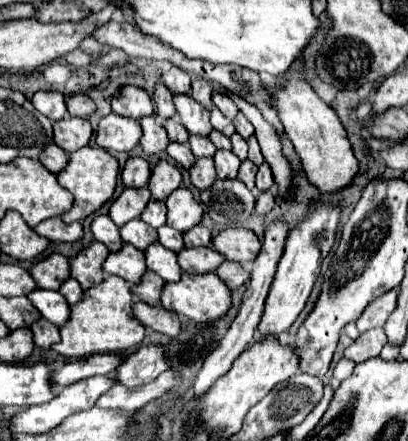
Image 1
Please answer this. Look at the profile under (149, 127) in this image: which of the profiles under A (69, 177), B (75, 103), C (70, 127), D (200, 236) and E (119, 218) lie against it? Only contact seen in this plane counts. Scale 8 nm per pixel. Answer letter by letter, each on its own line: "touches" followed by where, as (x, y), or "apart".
A: apart
B: apart
C: apart
D: apart
E: apart

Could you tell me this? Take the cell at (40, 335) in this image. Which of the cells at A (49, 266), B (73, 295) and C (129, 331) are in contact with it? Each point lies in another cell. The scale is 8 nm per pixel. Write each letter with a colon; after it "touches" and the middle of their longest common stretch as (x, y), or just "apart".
A: apart
B: apart
C: touches (57, 341)

